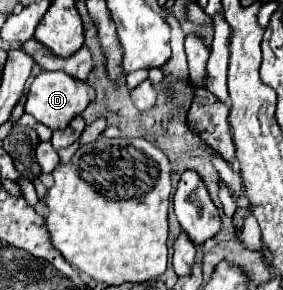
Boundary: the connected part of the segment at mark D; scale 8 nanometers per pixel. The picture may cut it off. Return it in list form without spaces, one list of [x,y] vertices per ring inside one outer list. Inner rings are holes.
[[[41,71],[29,87],[25,113],[33,115],[39,123],[47,125],[53,131],[65,129],[69,125],[69,121],[73,117],[81,115],[93,99],[95,99],[95,89],[87,81],[79,81],[71,75],[67,75],[65,71]]]

